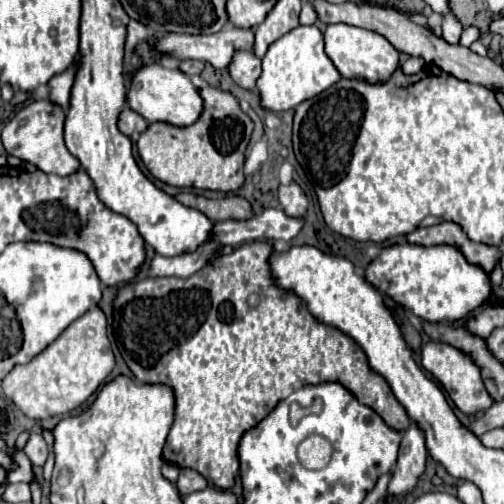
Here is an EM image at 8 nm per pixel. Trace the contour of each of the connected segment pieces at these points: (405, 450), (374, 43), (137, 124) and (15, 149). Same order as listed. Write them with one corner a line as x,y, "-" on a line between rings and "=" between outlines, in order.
412,423
404,433
400,441
400,453
398,461
394,465
394,473
388,485
388,497
396,499
398,495
410,491
418,477
424,473
424,463
426,463
426,441
424,441
424,431
=
336,23
326,27
324,41
326,41
326,55
332,59
336,69
346,79
358,79
376,85
380,81
388,81
388,77
392,77
392,73
400,67
400,53
390,45
390,41
386,41
382,35
374,31
=
128,107
120,113
118,127
132,141
136,141
140,137
140,133
144,133
144,129
148,129
148,125
150,123
144,121
144,117
140,117
140,113
132,113
132,109
128,109
=
42,99
20,109
2,129
2,145
6,153
36,165
40,171
48,175
56,173
60,177
66,177
80,171
82,169
80,161
64,145
64,117
66,117
64,109
50,99

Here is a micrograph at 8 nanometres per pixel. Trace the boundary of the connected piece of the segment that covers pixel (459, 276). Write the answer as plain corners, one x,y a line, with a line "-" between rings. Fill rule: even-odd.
394,245
386,247
366,269
366,279
398,305
422,317
428,323
458,321
490,301
494,283
480,265
472,265
452,245

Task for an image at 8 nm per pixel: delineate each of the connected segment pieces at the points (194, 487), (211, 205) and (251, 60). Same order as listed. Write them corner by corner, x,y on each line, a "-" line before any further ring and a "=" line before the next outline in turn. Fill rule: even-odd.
182,469
180,471
180,477
176,481
176,487
182,495
188,495
188,493
196,493
196,491
204,491
208,487
208,481
194,469
=
180,193
176,197
178,201
202,211
206,217
210,217
214,223
218,221
228,221
228,219
236,219
236,221
246,221
248,217
254,215
252,205
242,199
242,197
226,197
226,199
206,199
200,195
192,195
192,193
=
238,51
228,67
232,79
250,91
256,91
256,77
260,77
260,59
254,53

